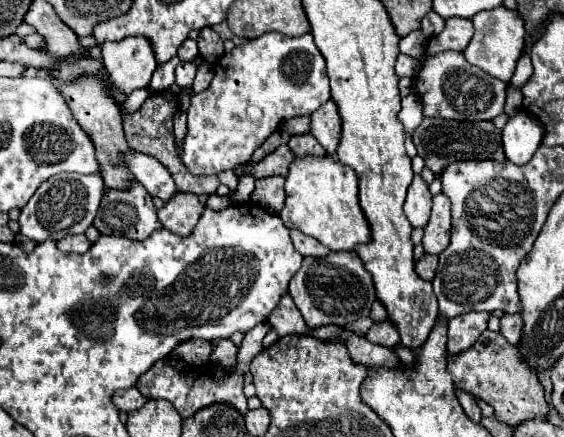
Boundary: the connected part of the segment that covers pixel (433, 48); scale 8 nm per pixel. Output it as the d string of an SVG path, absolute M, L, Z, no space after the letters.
M451 18L445 22L445 30L427 42L427 56L435 56L439 52L447 50L457 50L461 52L465 44L473 36L473 24L467 18Z

